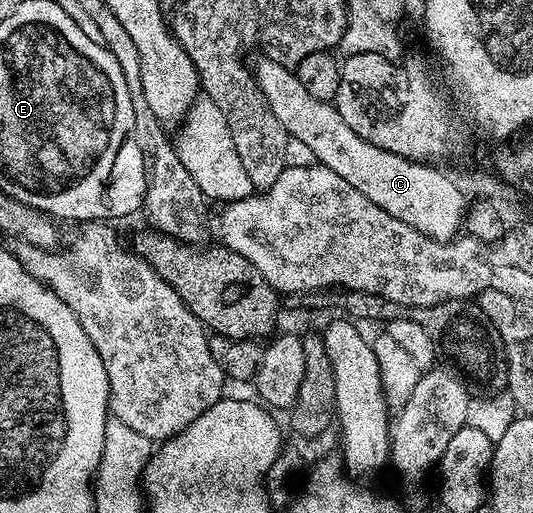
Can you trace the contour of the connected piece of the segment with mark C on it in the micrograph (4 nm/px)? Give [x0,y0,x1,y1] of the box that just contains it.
[251,58,467,242]

